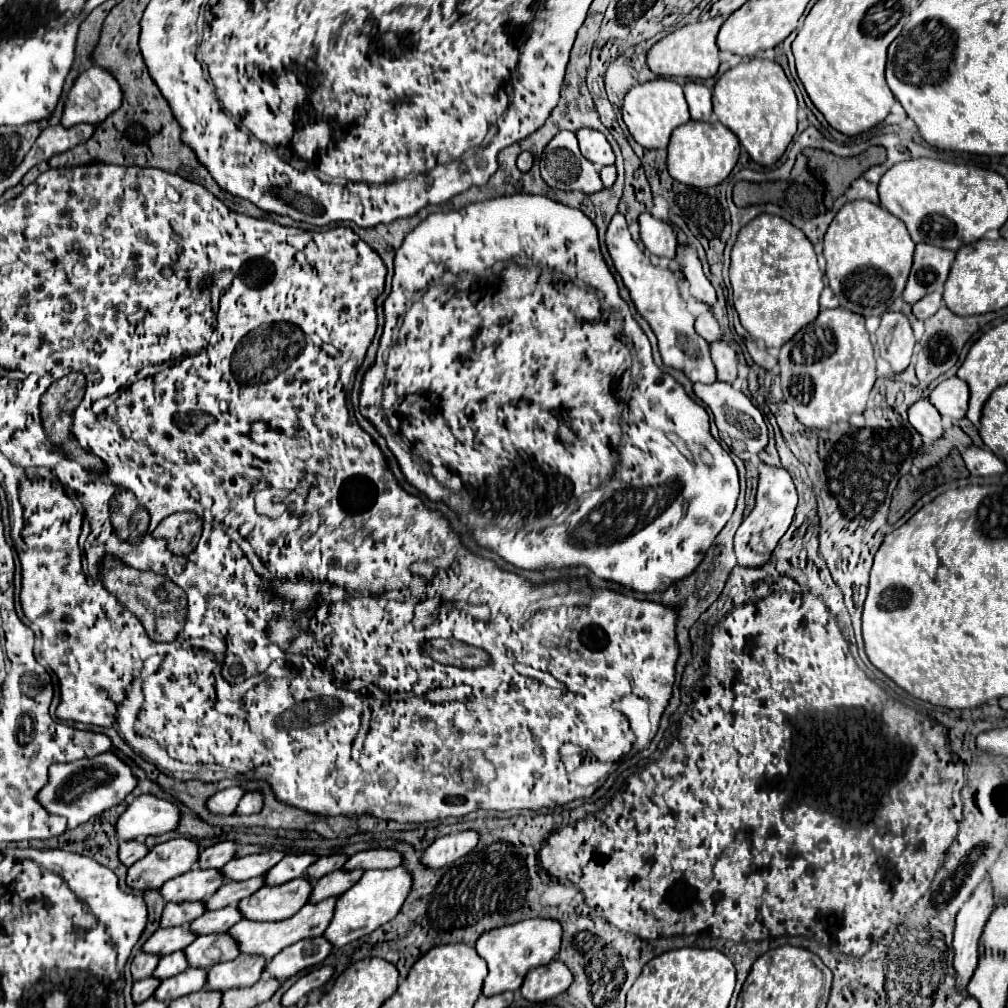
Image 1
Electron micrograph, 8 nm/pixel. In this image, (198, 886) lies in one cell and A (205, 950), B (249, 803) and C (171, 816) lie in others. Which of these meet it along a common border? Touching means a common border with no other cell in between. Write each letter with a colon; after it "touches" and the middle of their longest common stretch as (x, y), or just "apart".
A: apart
B: apart
C: apart

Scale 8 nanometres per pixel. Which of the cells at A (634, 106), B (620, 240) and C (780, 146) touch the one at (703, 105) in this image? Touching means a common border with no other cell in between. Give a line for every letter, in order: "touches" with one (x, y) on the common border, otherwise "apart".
A: touches (687, 103)
B: apart
C: touches (712, 104)

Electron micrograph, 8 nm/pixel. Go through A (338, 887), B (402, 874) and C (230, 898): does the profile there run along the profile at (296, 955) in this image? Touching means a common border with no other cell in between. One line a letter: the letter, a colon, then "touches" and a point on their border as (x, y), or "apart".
A: apart
B: touches (330, 941)
C: apart

